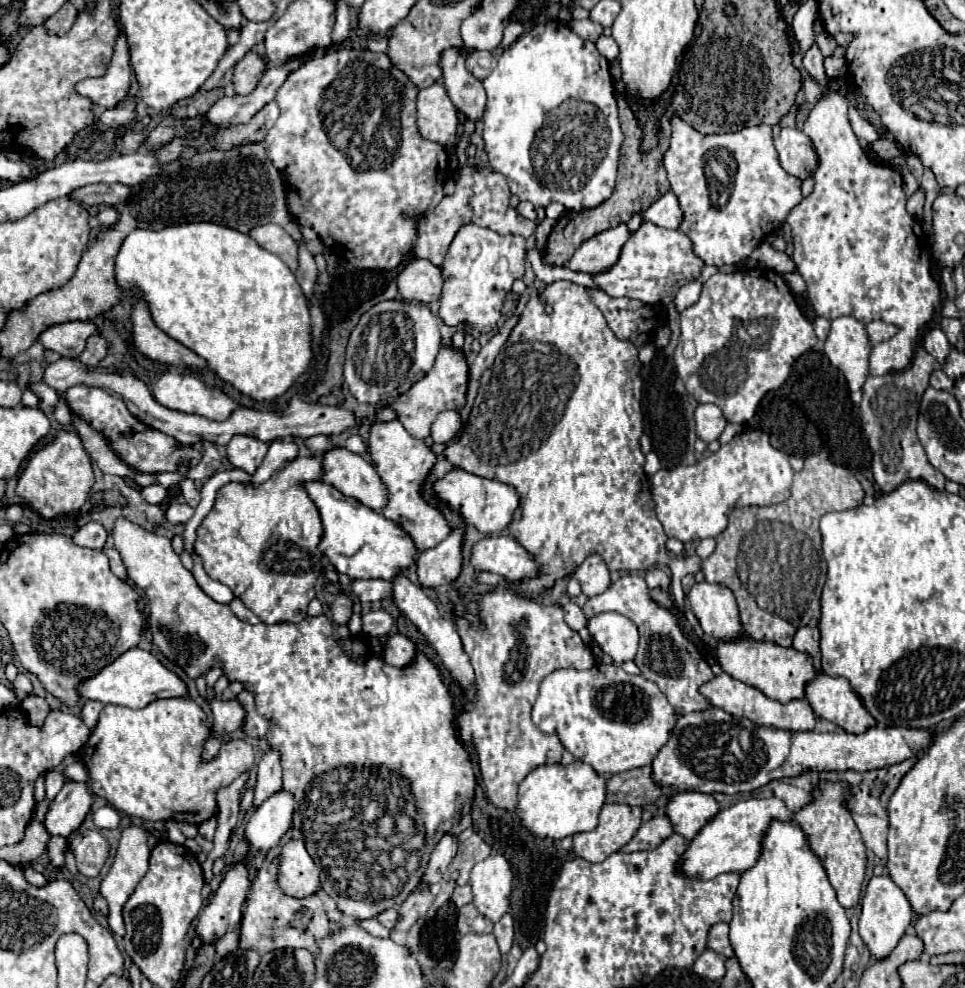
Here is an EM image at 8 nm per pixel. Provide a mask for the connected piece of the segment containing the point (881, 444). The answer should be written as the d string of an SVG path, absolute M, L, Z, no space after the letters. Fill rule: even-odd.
M919 344L909 368L899 372L887 372L885 376L867 376L863 384L863 400L859 406L861 428L869 440L873 452L873 476L883 492L893 492L907 480L923 480L929 486L943 490L945 476L933 468L925 456L925 450L915 434L921 396L929 386L929 376L941 364Z

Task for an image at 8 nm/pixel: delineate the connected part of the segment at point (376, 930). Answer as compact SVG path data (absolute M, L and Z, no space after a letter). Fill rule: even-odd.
M371 918L371 920L357 920L357 924L365 930L365 932L369 932L371 936L379 936L379 938L387 938L389 934L391 934L391 930L387 930L385 926L381 926L375 918Z

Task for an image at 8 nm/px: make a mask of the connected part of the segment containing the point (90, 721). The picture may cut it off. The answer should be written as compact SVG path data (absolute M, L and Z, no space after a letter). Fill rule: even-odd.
M87 700L81 706L81 720L87 724L87 728L95 728L101 710L103 710L103 704L101 702L95 702L95 700Z

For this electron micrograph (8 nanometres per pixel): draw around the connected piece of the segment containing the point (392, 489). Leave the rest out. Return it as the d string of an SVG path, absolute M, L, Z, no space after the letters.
M399 420L389 422L375 422L369 436L371 446L371 458L373 466L379 472L381 482L387 486L387 506L381 510L385 518L397 522L411 538L419 552L433 548L441 540L447 538L451 528L447 526L441 512L433 506L429 506L421 496L421 484L427 476L427 472L435 464L435 454L425 446L423 440L417 440L409 436L409 432L403 428Z

